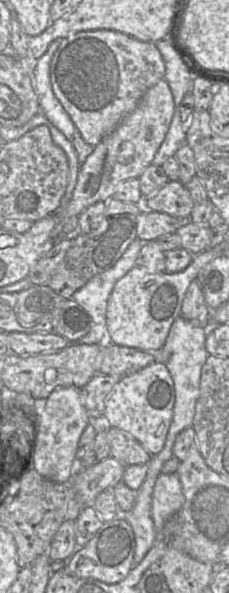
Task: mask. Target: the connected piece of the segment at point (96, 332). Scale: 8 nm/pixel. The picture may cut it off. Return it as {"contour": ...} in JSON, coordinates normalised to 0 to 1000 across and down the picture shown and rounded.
{"contour":[[[590,403],[493,450],[410,465],[319,496],[310,504],[336,509],[393,533],[397,555],[358,570],[306,575],[306,582],[459,578],[467,573],[472,504],[507,476],[594,447],[620,411],[624,408]]]}

